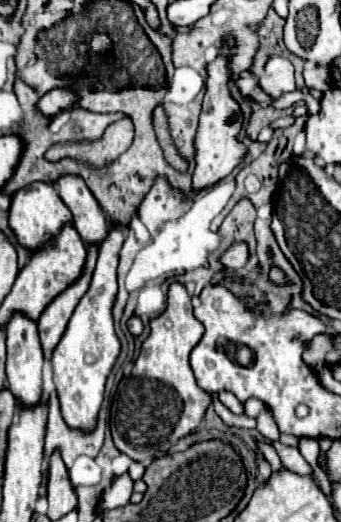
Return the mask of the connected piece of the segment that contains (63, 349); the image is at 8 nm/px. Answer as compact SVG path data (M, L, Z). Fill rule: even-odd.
M111 226L111 234L107 234L107 242L99 248L97 268L93 272L91 286L87 294L77 304L67 330L53 352L53 380L57 386L57 394L61 400L61 412L65 422L71 428L93 430L97 424L97 412L103 402L105 380L119 356L121 344L113 330L113 316L111 306L117 294L117 264L119 252L123 246L123 226ZM85 356L95 356L95 362L87 362Z

